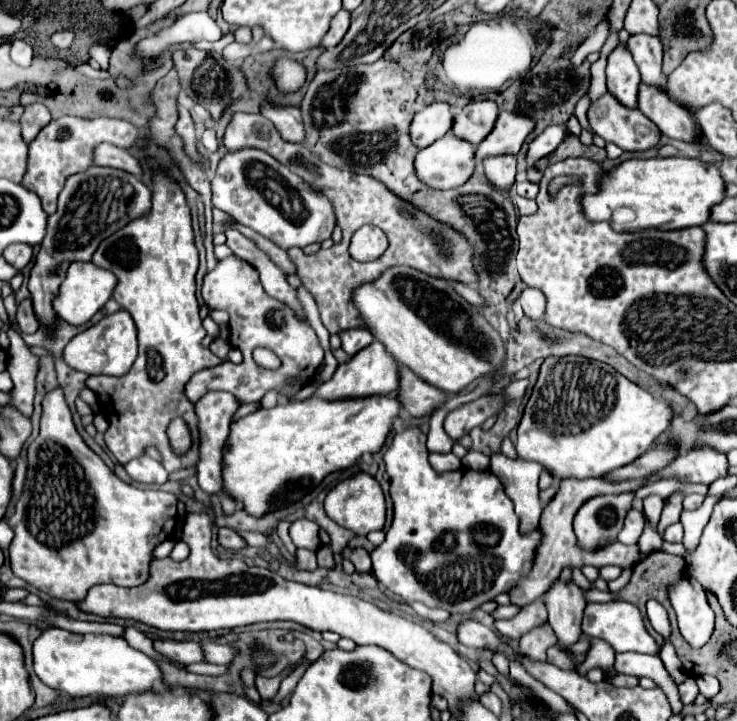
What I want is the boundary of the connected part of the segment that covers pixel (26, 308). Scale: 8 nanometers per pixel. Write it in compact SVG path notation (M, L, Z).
M24 300L20 306L18 306L18 314L16 314L16 322L20 326L20 330L24 334L34 334L38 328L40 328L40 322L32 310L32 302L30 300Z

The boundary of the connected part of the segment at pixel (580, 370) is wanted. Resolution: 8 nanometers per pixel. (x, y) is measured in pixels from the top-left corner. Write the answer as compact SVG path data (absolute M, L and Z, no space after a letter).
M564 356L564 358L546 358L538 382L532 390L532 396L526 404L522 422L518 426L518 456L524 460L540 462L548 468L556 480L562 478L600 478L614 468L630 464L642 456L660 436L674 418L674 410L664 400L656 400L650 392L636 386L612 366L588 360L584 356Z

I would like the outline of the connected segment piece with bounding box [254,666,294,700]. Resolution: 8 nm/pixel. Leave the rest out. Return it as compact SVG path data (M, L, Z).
M294 666L290 668L284 669L282 676L277 676L274 678L266 678L266 676L256 676L256 688L258 688L258 692L260 692L260 696L264 698L264 700L270 700L270 698L274 698L274 694L278 692L279 685L281 680L285 677L286 674L289 674L294 670Z

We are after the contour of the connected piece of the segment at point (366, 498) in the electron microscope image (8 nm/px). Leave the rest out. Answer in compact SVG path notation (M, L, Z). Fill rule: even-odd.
M354 474L352 478L340 482L326 494L324 500L326 514L342 528L348 528L360 536L366 536L372 530L382 530L386 524L386 500L380 484L370 474Z

